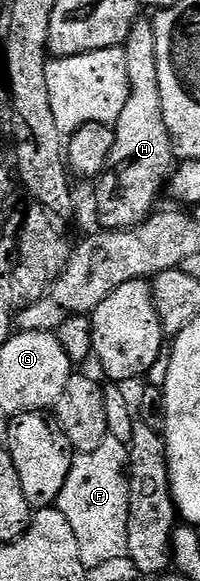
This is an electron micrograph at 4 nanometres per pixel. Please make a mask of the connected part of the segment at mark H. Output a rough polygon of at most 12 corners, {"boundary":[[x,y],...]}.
{"boundary":[[128,33],[130,96],[96,197],[110,229],[155,210],[176,155],[164,125],[156,33]]}

